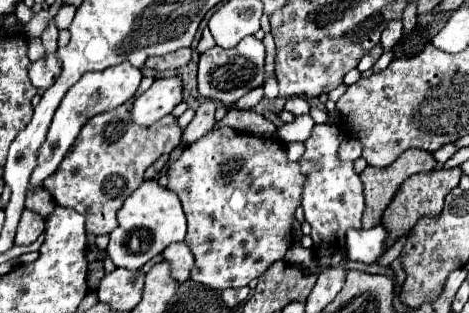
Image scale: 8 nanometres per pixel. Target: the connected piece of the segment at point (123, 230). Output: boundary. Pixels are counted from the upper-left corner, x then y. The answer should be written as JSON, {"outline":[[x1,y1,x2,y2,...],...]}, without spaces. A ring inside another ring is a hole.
{"outline":[[146,179,120,207,118,211,118,227,110,233,110,243,108,243,108,257,116,267,126,267,126,269,140,269,146,261,162,253,170,243,182,241,186,237,186,217,182,211,182,205,178,201,176,193,170,193,170,189,158,185,156,179],[132,233,146,233,144,245,146,251,132,253,128,249,128,239]]}

